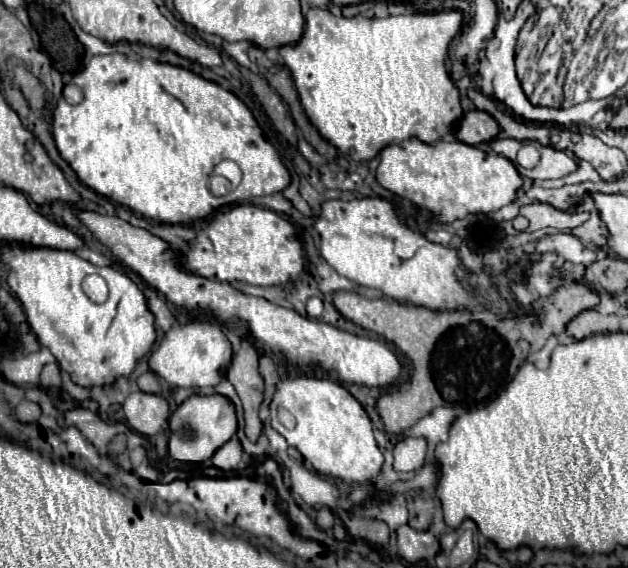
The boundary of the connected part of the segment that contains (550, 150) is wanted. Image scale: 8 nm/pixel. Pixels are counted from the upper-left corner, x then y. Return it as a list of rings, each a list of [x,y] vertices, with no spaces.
[[[538,145],[542,153],[542,161],[536,169],[528,171],[530,179],[560,179],[576,169],[574,159],[566,151],[558,151],[554,147]]]

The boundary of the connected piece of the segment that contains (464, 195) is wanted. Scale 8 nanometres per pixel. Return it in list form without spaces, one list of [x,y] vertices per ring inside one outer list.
[[[408,139],[404,145],[388,145],[380,151],[380,165],[376,169],[376,181],[384,189],[392,191],[400,199],[410,201],[414,207],[426,209],[432,215],[434,223],[452,223],[470,213],[490,213],[508,205],[516,191],[522,187],[522,177],[518,175],[514,163],[502,155],[486,153],[478,147],[460,143],[460,141],[440,141],[436,145],[426,145],[418,139]]]

